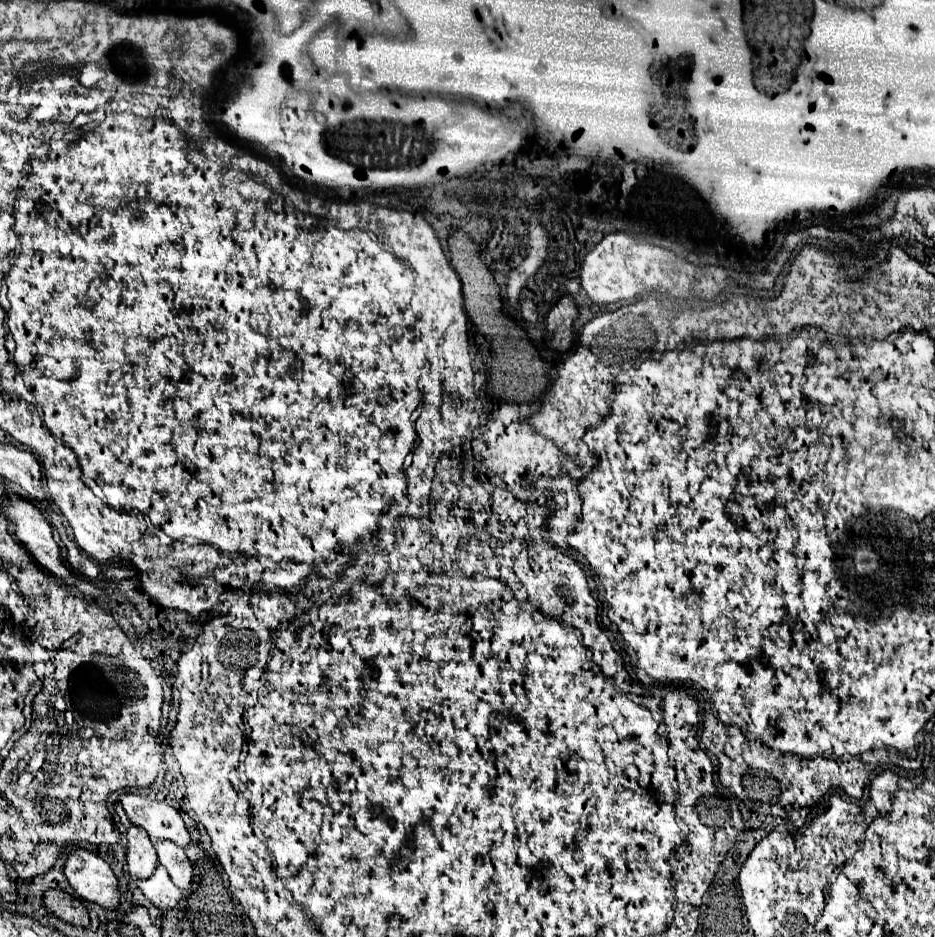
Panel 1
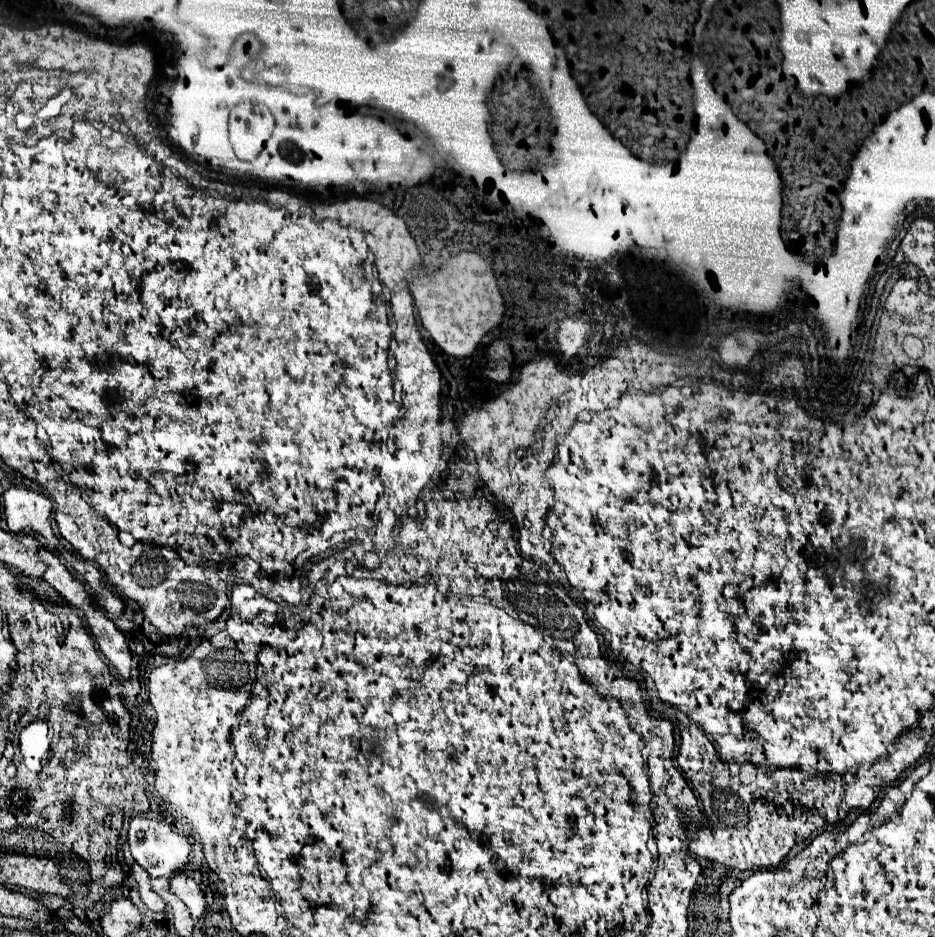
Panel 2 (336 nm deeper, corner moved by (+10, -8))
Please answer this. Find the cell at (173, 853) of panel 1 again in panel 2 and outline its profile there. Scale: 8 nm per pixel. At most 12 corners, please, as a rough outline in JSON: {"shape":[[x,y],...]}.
{"shape":[[174,876],[172,892],[198,920],[206,910],[202,888],[192,878]]}

